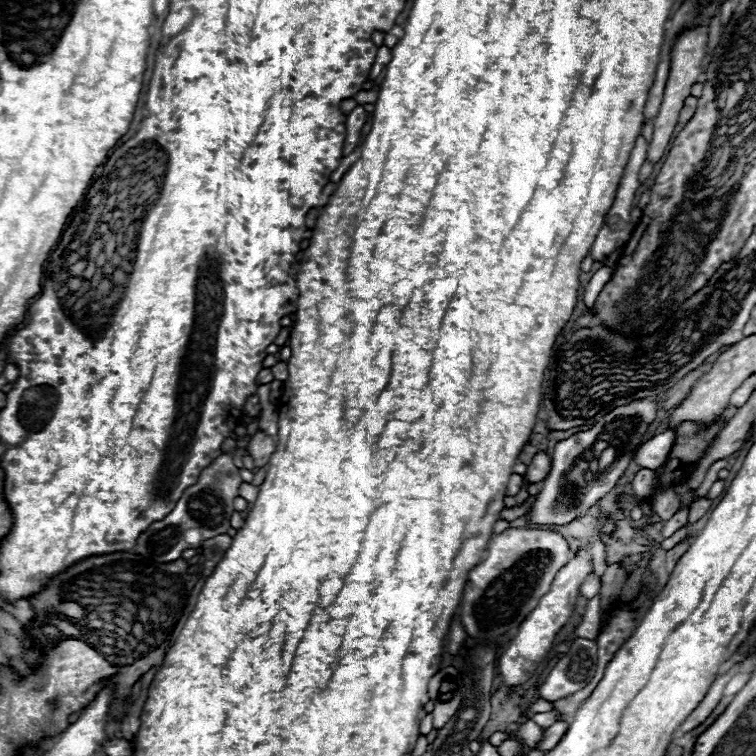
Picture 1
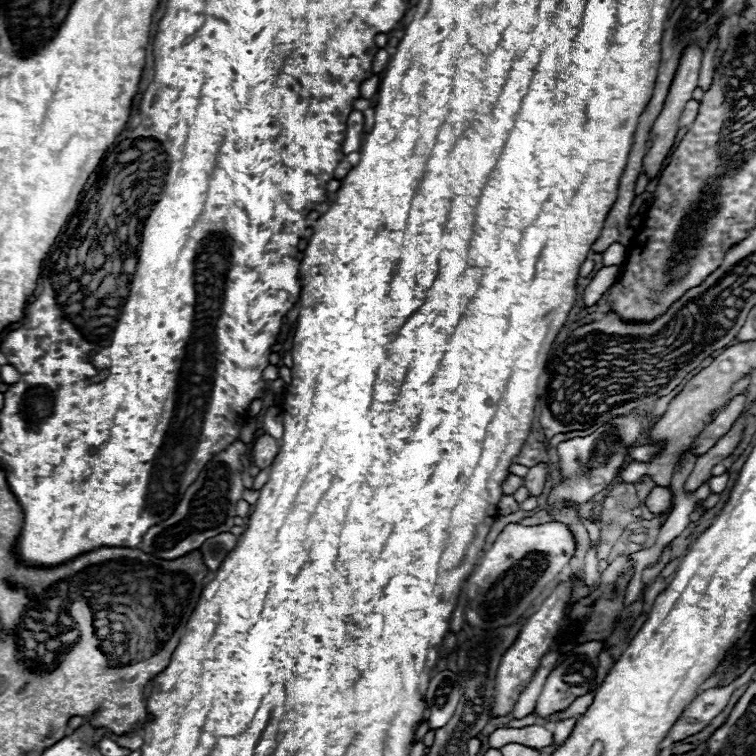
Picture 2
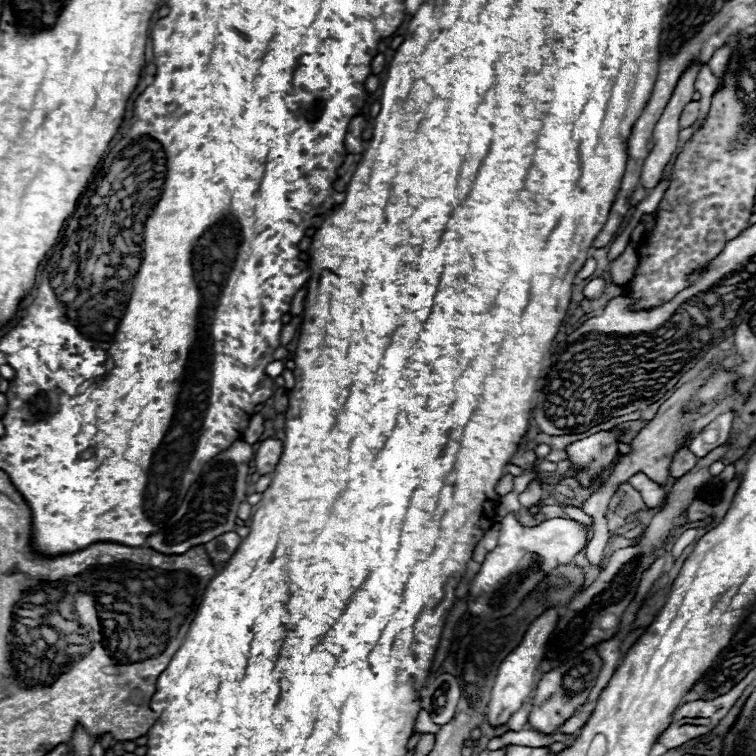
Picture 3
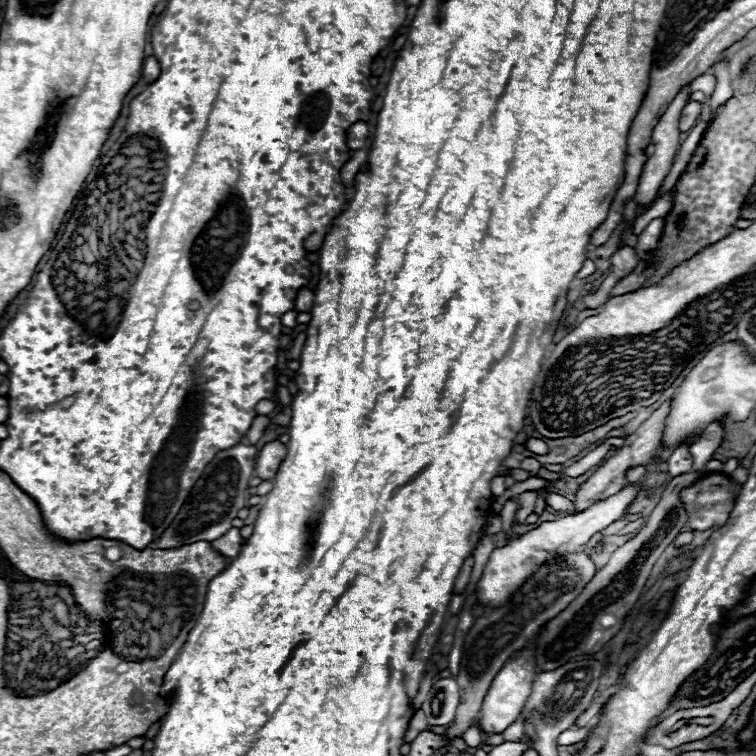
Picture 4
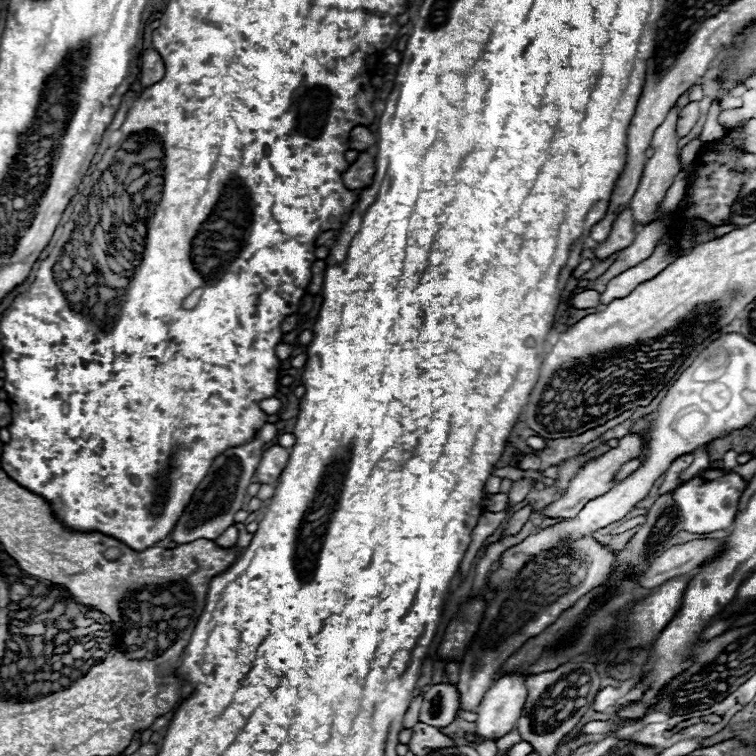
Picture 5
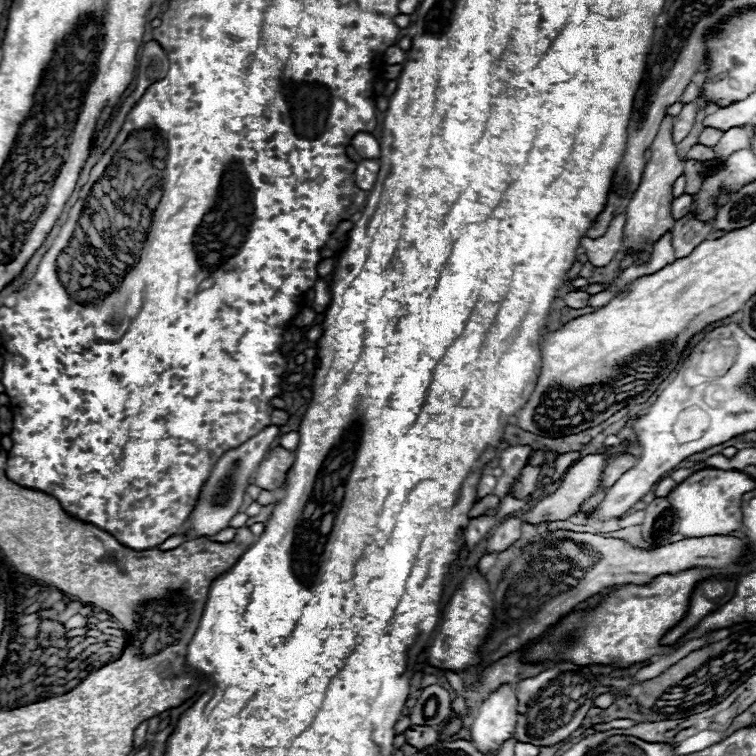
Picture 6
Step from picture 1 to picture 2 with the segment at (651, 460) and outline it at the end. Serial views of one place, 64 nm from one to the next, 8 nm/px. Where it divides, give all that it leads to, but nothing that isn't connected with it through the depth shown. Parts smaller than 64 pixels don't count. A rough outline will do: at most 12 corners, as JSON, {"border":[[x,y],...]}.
{"border":[[658,444],[628,448],[628,455],[649,462],[661,450]]}

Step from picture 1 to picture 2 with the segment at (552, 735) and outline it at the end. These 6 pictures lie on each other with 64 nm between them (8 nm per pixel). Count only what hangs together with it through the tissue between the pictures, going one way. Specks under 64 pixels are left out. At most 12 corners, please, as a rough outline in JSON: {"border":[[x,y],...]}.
{"border":[[572,718],[556,722],[554,744],[562,744],[572,734]]}

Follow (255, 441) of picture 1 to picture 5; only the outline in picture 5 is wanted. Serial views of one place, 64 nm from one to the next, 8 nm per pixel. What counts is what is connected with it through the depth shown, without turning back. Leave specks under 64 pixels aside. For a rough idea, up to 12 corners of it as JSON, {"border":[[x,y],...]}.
{"border":[[272,446],[256,470],[260,484],[278,484],[290,450]]}

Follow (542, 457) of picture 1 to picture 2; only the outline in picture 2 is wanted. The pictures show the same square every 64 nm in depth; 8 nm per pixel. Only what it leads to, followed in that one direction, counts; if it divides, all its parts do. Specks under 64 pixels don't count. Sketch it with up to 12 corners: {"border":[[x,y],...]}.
{"border":[[548,466],[528,470],[524,486],[528,496],[538,498],[544,492]]}

